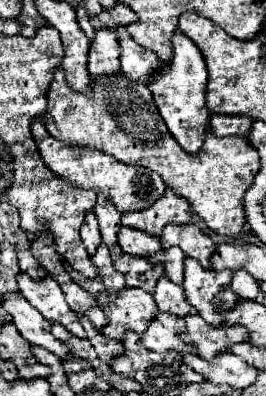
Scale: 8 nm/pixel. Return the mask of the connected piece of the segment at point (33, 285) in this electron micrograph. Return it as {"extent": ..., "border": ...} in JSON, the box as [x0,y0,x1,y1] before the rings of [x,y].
{"extent":[16,272,86,338],"border":[[[18,272],[16,276],[18,288],[22,296],[50,322],[60,322],[68,332],[72,332],[78,338],[86,338],[84,328],[78,322],[76,312],[72,312],[64,300],[64,294],[58,286],[58,282],[52,276],[44,276],[42,280],[30,278],[26,272]]]}

